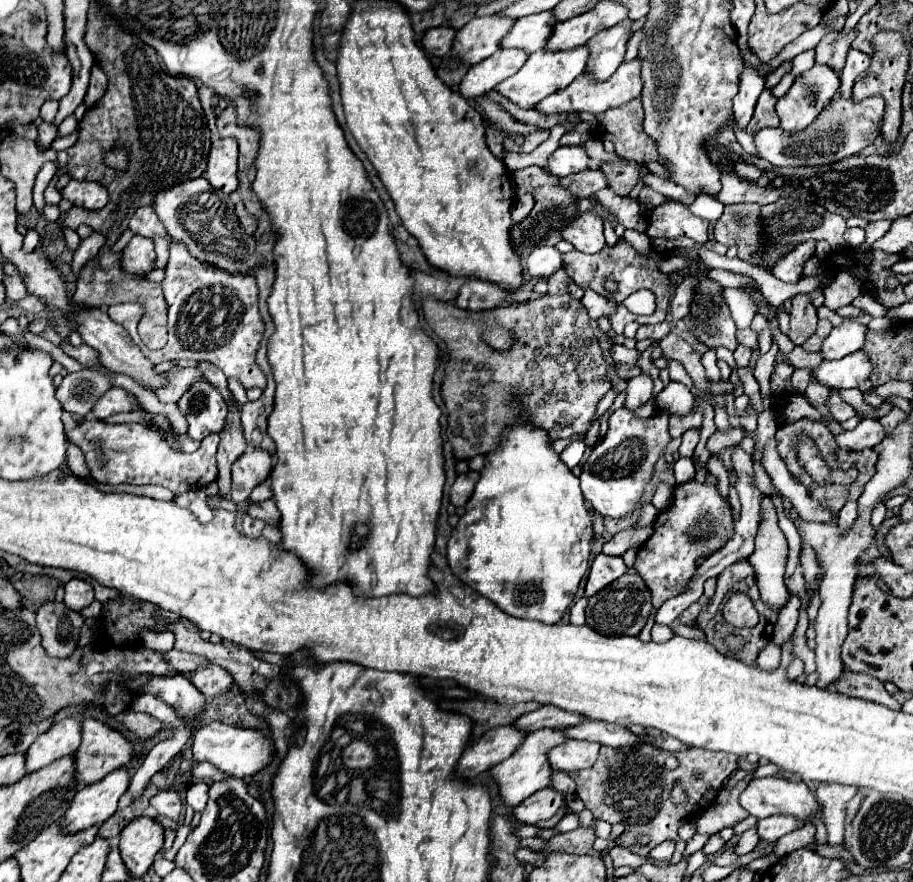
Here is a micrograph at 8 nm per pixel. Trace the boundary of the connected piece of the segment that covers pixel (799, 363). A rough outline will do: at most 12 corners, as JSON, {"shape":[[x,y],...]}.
{"shape":[[802,346],[790,352],[794,368],[814,370],[824,358],[820,352],[810,354]]}

